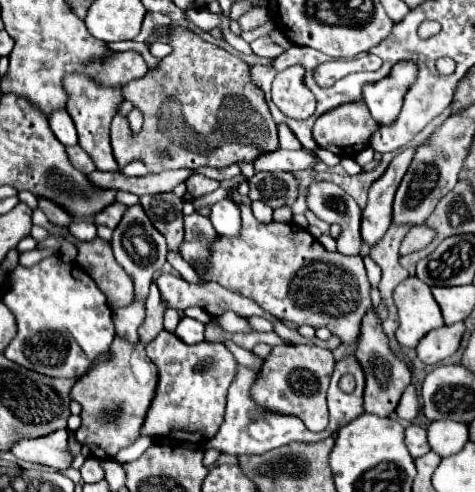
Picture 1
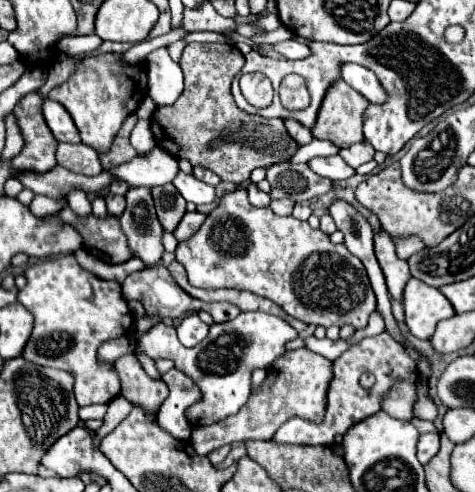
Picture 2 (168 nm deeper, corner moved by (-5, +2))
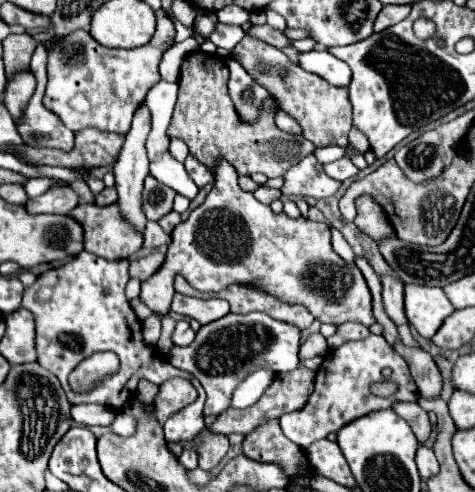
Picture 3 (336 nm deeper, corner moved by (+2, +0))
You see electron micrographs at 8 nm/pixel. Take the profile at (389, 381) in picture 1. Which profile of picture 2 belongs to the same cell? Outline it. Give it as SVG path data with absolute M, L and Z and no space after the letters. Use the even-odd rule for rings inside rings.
M395 383L383 401L383 411L395 419L411 421L413 405L417 403L417 389L411 383Z

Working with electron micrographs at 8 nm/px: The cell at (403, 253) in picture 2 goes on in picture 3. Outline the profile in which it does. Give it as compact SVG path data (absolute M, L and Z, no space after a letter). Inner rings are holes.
M360 197L360 201L356 201L356 209L358 215L354 223L362 233L370 235L374 241L396 237L392 225L386 219L386 213L370 197Z

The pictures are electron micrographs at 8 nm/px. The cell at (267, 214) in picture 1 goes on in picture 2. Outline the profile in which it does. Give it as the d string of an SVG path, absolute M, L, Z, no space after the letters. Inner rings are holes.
M249 183L249 201L251 201L251 205L255 205L255 207L267 207L269 205L269 195L265 193L265 191L261 191L255 183Z

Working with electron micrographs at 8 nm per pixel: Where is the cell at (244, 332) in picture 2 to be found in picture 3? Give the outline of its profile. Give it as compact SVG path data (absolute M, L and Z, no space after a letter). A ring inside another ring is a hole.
M228 313L214 323L202 325L196 339L188 347L172 347L168 353L168 361L192 373L204 387L208 399L204 405L204 417L220 415L232 403L232 393L252 371L270 369L274 373L292 371L300 365L298 361L300 347L300 331L294 325L272 319L266 313L246 313L236 315Z

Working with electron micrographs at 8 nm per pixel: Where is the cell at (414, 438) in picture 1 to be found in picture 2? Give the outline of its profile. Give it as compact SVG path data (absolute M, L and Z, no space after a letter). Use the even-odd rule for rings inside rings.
M425 433L419 437L417 443L417 459L421 465L427 465L431 457L435 457L439 451L439 433Z

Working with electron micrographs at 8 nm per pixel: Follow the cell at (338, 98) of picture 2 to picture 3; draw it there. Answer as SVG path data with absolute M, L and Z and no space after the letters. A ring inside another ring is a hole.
M244 37L236 49L230 53L240 63L244 63L244 69L252 75L252 79L276 93L280 97L280 105L284 105L284 111L294 117L302 127L302 137L312 141L316 147L326 145L338 145L346 147L348 143L348 131L352 127L352 107L348 101L348 89L346 87L334 87L322 77L308 73L300 69L296 63L292 63L280 49L260 43L252 37Z

